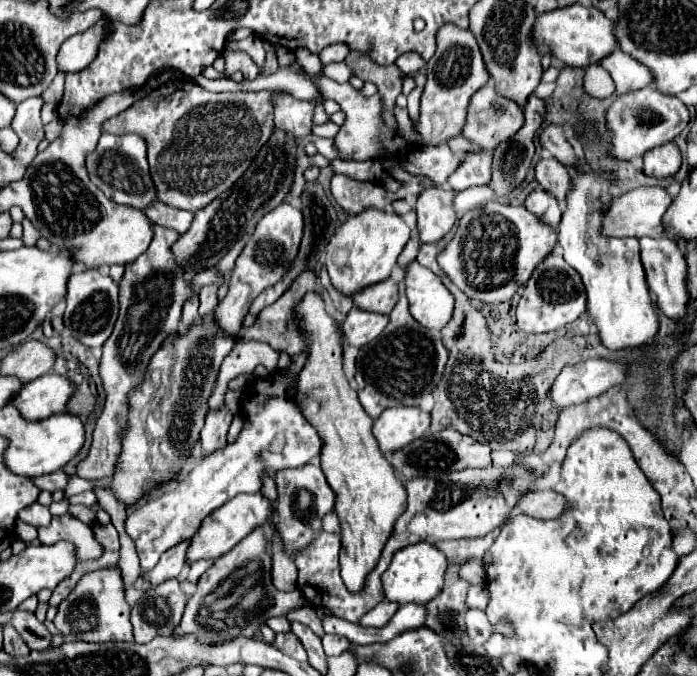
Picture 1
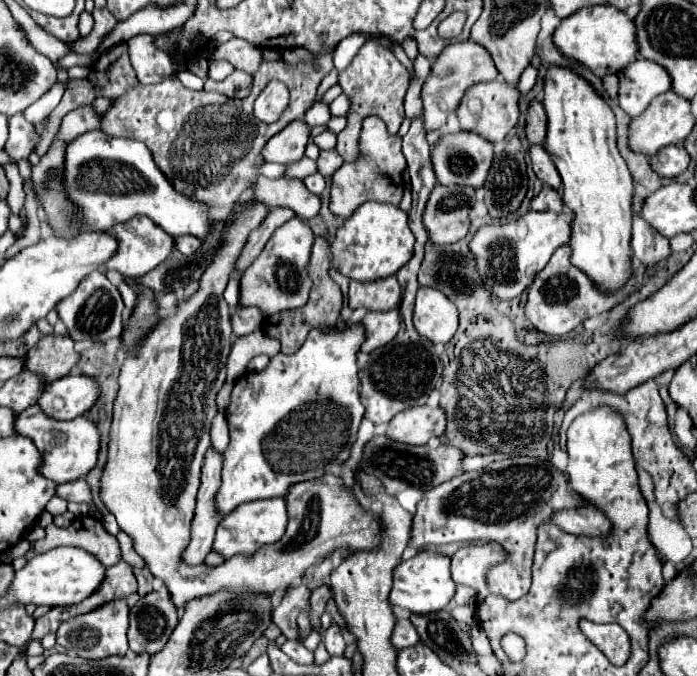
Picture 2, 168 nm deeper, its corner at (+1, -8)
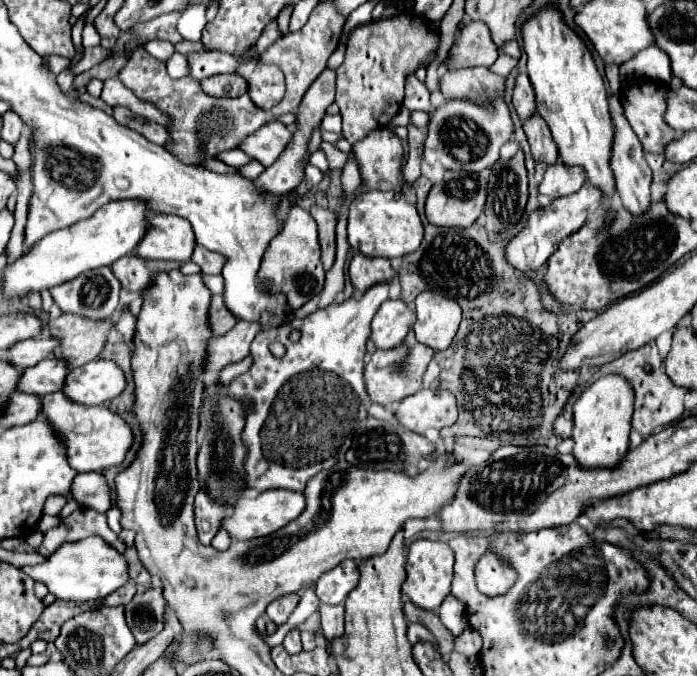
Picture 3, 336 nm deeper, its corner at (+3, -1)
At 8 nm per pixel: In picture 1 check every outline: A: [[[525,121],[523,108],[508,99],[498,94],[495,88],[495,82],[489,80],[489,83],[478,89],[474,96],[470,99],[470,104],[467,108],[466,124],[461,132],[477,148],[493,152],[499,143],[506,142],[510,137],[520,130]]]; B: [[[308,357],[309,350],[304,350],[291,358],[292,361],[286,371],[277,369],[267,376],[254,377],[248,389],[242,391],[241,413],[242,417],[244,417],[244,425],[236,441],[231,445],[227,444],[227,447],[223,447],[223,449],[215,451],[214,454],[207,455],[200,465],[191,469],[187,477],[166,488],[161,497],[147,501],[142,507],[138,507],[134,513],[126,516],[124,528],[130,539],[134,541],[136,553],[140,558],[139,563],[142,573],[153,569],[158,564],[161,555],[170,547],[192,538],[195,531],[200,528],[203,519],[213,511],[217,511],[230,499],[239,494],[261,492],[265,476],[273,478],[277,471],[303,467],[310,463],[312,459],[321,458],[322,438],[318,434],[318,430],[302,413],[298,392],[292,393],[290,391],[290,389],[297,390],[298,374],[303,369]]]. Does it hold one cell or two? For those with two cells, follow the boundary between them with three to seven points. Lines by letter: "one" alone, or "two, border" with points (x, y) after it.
A: one
B: one

